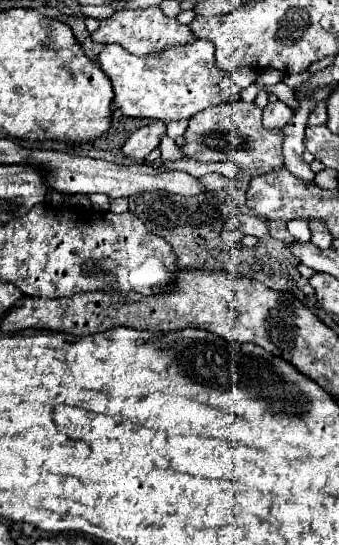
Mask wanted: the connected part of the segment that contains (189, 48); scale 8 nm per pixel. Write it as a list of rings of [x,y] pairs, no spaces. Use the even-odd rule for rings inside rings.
[[[196,38],[188,44],[178,44],[146,56],[134,56],[118,44],[106,44],[96,62],[100,64],[100,70],[112,80],[112,108],[118,108],[124,116],[170,122],[192,118],[196,112],[212,104],[240,100],[240,88],[234,84],[234,80],[228,74],[216,70],[214,46],[210,40]]]

